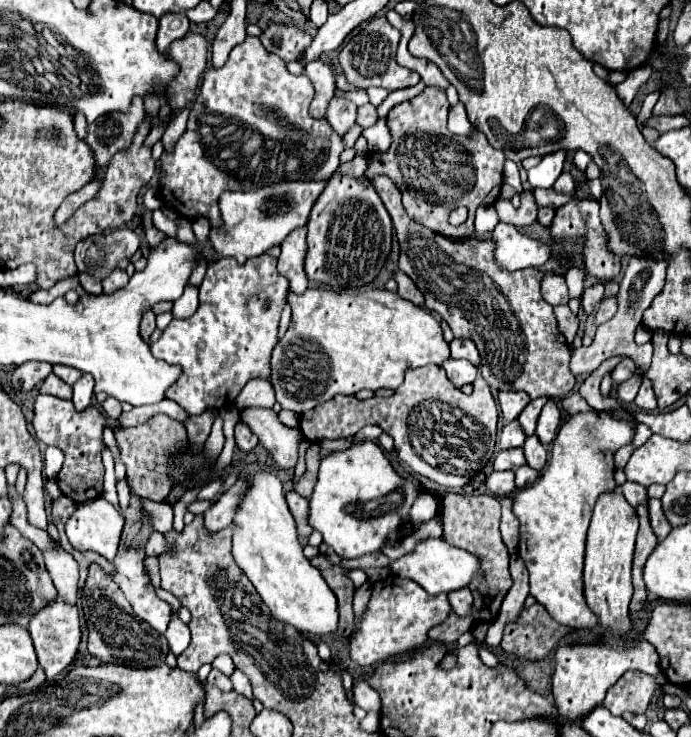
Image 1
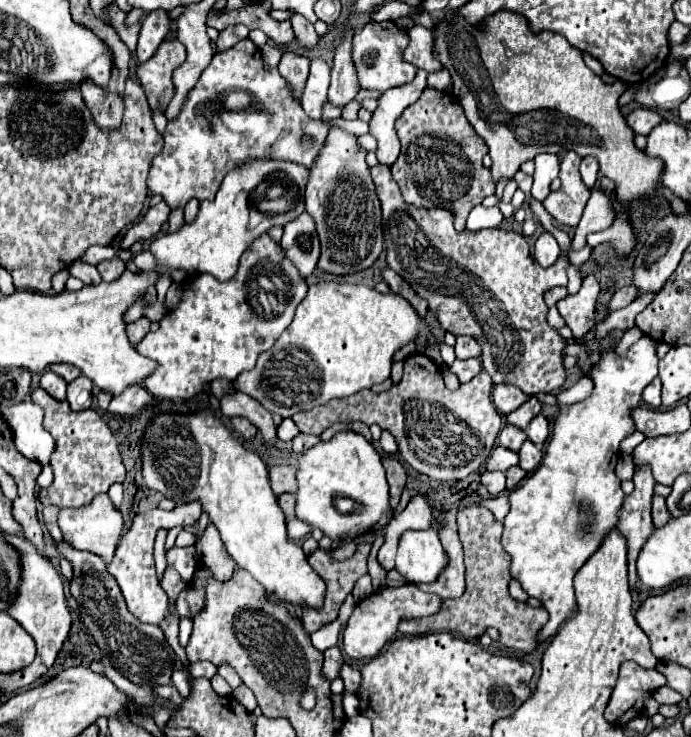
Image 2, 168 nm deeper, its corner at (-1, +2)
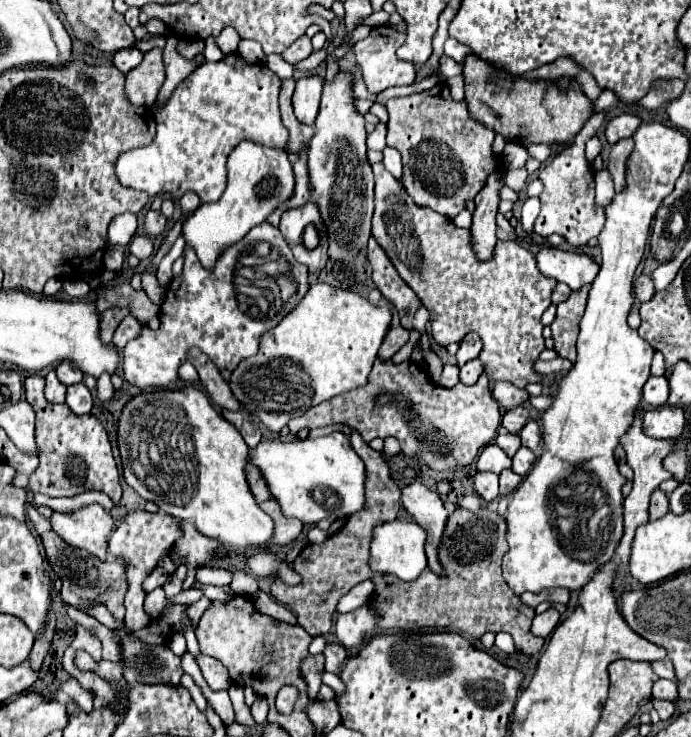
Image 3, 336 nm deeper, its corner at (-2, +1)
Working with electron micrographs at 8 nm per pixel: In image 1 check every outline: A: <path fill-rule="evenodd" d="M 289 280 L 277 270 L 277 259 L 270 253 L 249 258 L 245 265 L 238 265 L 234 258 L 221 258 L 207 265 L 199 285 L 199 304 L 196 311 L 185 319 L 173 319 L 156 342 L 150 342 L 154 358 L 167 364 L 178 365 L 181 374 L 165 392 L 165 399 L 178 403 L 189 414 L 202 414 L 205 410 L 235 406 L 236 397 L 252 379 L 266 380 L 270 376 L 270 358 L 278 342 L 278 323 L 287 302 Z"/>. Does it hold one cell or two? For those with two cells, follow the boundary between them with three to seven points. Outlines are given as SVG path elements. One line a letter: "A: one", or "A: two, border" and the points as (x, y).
A: one

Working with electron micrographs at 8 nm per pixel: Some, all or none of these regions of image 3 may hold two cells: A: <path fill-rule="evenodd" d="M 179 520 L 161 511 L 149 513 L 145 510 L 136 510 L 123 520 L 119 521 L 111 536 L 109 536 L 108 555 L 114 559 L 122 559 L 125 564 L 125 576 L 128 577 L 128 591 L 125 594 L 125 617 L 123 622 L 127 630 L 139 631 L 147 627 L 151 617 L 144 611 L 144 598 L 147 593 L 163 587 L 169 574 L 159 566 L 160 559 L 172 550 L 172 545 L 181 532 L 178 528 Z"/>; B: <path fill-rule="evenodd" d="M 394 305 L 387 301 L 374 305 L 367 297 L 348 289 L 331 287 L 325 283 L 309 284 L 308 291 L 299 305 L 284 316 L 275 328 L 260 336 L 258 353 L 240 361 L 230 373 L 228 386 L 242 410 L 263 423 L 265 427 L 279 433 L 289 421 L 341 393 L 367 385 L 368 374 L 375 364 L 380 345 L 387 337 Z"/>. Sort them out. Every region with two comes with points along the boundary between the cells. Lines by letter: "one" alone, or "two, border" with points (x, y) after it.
A: two, border (158, 566), (142, 582), (142, 589), (146, 593)
B: one

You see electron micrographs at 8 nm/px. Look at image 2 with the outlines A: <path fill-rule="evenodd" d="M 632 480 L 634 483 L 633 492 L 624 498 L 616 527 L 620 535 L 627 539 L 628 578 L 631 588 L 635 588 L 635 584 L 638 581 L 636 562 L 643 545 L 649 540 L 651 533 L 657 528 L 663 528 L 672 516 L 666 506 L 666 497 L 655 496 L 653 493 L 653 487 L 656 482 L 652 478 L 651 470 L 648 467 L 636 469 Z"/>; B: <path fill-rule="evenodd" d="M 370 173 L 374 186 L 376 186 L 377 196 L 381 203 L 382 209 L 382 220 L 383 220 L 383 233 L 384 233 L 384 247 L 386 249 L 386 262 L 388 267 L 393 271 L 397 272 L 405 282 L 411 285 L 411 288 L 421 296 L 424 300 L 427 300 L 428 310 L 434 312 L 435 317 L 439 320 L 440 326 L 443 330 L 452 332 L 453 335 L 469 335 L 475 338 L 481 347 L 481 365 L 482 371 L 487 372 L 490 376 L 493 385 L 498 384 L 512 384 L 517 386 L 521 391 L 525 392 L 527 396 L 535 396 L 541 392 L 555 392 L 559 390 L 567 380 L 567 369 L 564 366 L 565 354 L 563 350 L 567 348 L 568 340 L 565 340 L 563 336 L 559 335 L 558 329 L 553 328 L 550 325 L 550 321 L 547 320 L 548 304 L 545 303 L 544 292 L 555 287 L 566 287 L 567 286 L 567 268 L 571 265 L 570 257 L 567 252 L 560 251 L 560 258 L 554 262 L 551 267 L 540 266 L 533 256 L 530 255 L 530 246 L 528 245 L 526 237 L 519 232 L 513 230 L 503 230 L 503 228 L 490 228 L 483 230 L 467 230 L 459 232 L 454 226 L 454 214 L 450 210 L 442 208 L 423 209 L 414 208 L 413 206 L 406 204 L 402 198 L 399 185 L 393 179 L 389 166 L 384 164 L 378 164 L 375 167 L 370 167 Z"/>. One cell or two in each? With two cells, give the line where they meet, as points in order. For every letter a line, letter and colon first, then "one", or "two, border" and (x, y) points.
A: two, border (654, 495), (651, 498), (651, 520), (656, 528)
B: one

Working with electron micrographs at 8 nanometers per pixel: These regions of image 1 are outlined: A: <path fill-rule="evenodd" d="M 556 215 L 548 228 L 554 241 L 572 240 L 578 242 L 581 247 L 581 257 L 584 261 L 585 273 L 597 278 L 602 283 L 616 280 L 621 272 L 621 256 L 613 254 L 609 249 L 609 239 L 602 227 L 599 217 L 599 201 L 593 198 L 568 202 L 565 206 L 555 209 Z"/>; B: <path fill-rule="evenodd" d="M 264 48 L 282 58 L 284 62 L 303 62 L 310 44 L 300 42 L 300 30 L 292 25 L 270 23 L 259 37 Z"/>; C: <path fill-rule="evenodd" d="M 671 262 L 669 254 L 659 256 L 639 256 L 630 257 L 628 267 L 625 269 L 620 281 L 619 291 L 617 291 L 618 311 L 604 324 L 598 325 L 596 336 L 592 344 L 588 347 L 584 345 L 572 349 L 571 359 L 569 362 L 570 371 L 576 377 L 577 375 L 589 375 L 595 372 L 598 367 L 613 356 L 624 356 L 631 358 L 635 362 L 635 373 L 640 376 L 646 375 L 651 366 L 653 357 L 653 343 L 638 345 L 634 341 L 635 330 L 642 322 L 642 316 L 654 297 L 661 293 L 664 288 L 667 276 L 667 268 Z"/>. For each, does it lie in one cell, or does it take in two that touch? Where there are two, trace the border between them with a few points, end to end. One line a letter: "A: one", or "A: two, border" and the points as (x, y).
A: one
B: one
C: one

